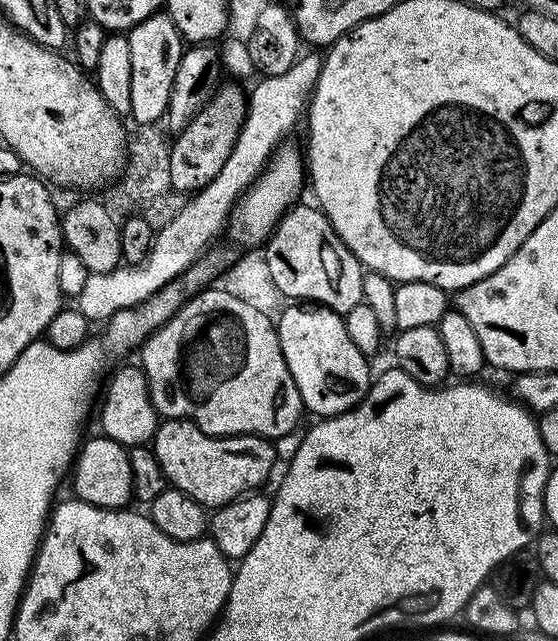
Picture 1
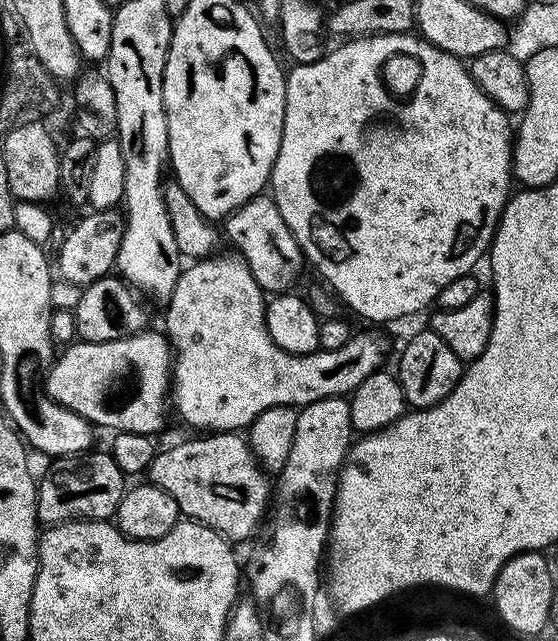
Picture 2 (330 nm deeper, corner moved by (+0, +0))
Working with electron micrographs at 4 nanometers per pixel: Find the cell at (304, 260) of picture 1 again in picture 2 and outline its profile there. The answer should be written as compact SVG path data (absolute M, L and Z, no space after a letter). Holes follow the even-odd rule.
M261 194L246 201L237 212L230 213L223 221L222 232L233 244L241 260L246 262L254 282L268 294L284 294L306 268L304 252L296 241L296 235L286 226L276 201L271 195ZM224 227L224 228L223 228ZM228 235L228 236L227 236Z

